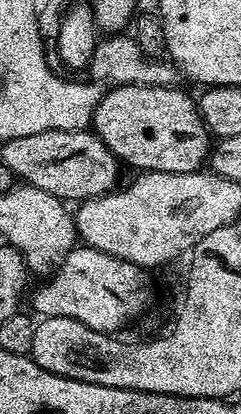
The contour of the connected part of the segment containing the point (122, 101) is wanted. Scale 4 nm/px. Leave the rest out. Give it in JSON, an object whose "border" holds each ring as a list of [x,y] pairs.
{"border":[[[118,85],[109,90],[100,98],[91,128],[117,161],[146,173],[194,173],[205,168],[210,134],[194,97],[171,85]]]}

